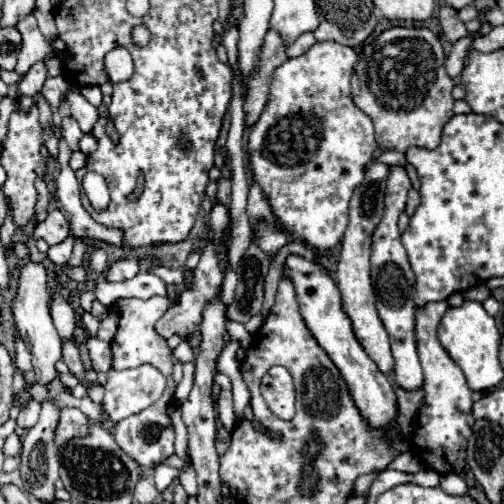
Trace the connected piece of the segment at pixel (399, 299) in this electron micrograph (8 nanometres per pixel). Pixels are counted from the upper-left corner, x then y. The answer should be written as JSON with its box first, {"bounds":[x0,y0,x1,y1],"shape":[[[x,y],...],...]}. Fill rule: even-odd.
{"bounds":[370,167,424,391],"shape":[[[390,167],[388,181],[386,181],[386,195],[384,195],[384,217],[380,225],[374,229],[372,235],[372,255],[370,255],[370,275],[372,275],[372,285],[376,293],[376,309],[378,315],[388,331],[390,337],[390,349],[396,361],[394,373],[392,373],[392,383],[394,387],[402,387],[406,391],[420,389],[424,385],[422,377],[422,367],[418,361],[416,353],[416,339],[414,339],[414,271],[410,267],[406,249],[400,241],[400,231],[398,231],[398,217],[404,211],[406,205],[406,195],[410,191],[410,179],[404,167]]]}

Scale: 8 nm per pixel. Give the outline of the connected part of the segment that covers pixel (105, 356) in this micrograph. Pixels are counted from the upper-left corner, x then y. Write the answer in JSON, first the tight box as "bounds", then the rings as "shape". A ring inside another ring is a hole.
{"bounds":[88,339,112,371],"shape":[[[88,339],[88,351],[92,357],[92,369],[94,371],[110,371],[112,369],[112,351],[110,343],[100,339]]]}

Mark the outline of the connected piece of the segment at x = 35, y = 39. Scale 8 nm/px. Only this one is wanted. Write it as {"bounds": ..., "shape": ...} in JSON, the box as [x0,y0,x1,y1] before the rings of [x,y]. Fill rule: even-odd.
{"bounds":[16,13,50,75],"shape":[[[30,13],[28,17],[24,17],[24,21],[20,21],[20,25],[16,25],[18,31],[22,33],[22,51],[18,55],[18,65],[16,65],[16,73],[18,75],[26,75],[28,69],[46,59],[50,53],[50,47],[46,43],[46,39],[42,37],[34,15]]]}

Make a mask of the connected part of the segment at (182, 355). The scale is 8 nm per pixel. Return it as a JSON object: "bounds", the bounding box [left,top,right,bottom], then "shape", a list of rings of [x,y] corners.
{"bounds":[172,341,194,363],"shape":[[[182,341],[182,343],[180,343],[176,349],[174,349],[172,357],[174,357],[174,361],[182,361],[182,363],[192,361],[192,359],[194,359],[194,351],[192,351],[190,341]]]}

